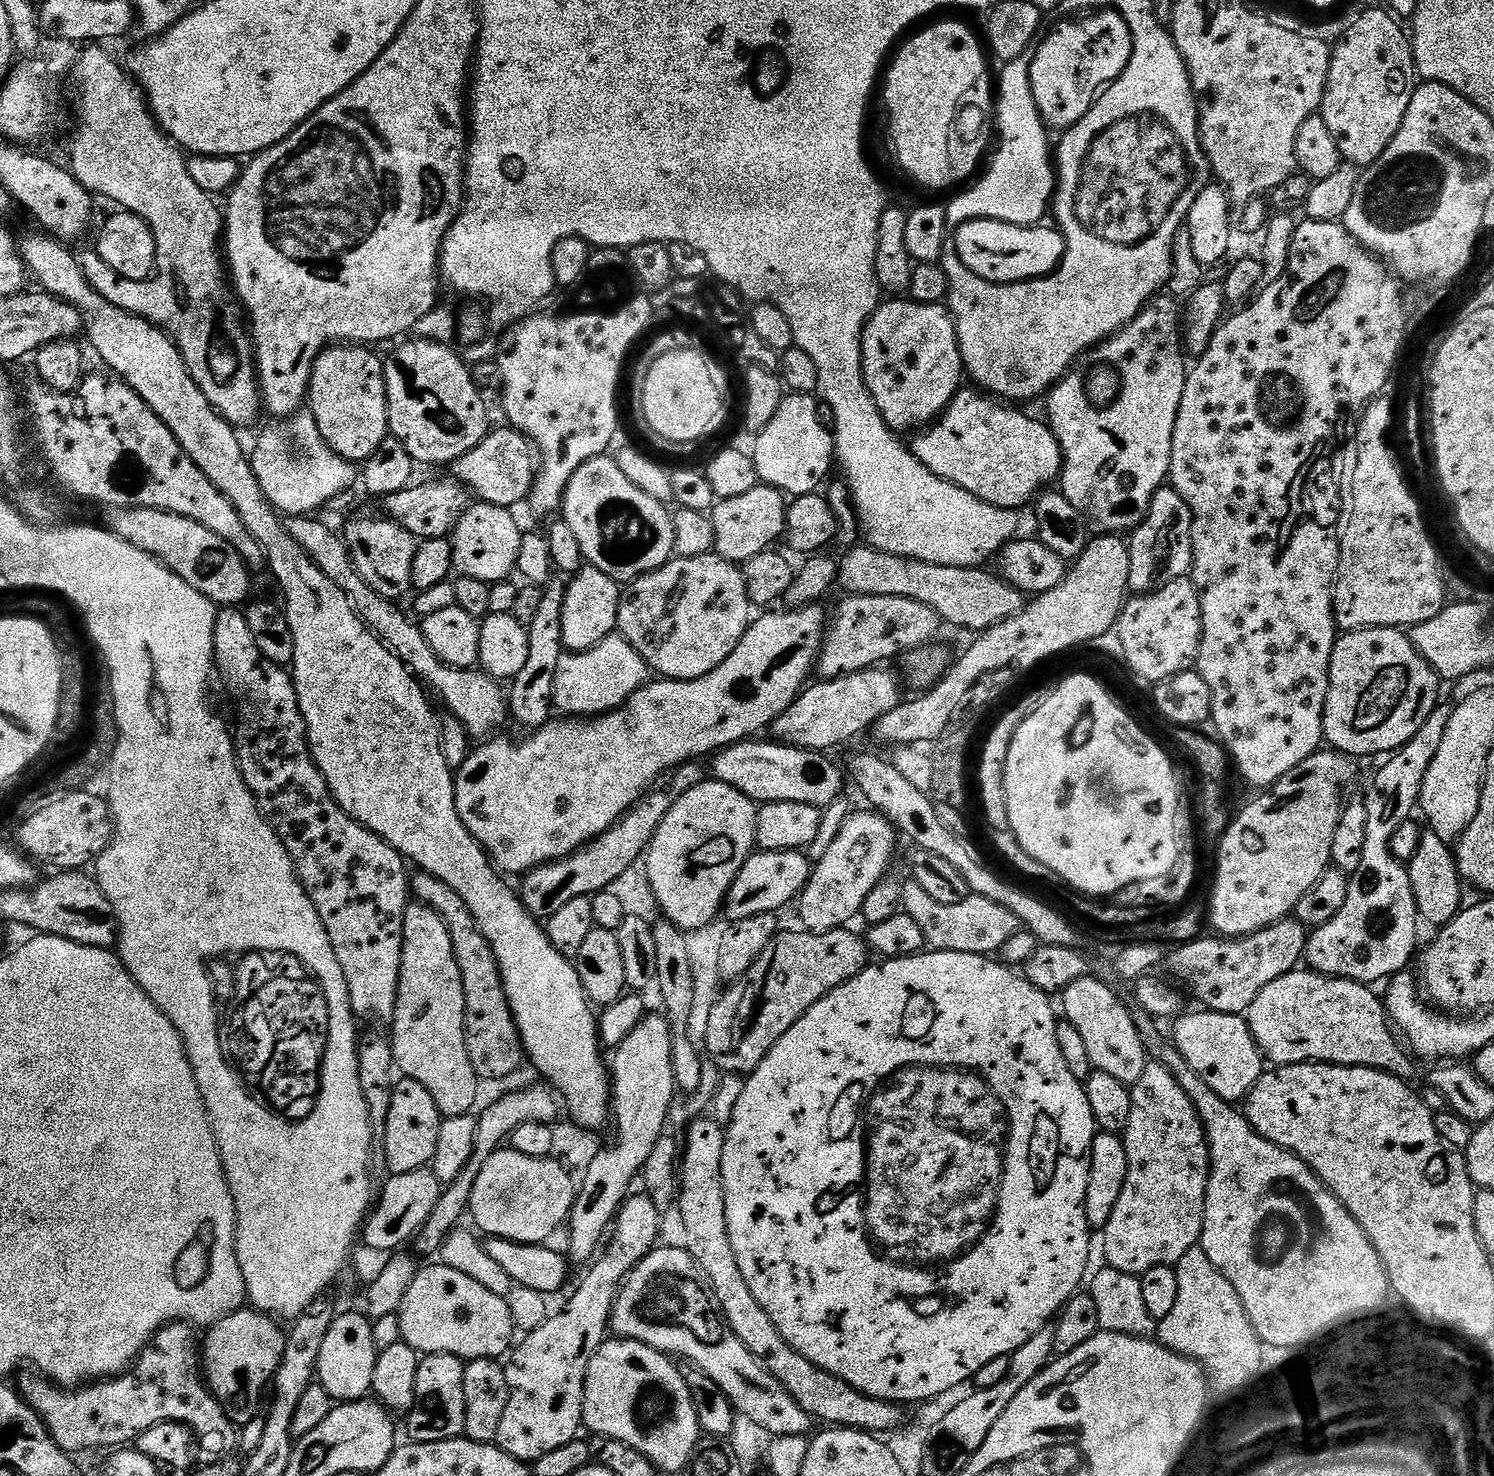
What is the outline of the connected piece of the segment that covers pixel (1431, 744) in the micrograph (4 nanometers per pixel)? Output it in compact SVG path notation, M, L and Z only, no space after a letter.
M1445 702L1437 703L1436 709L1430 714L1430 718L1426 718L1426 722L1422 722L1422 730L1418 730L1418 734L1414 734L1414 738L1410 738L1410 742L1406 742L1395 752L1391 753L1383 761L1384 765L1376 772L1376 777L1372 780L1372 785L1368 788L1368 797L1363 801L1366 806L1366 846L1362 846L1362 866L1358 866L1356 872L1351 873L1348 882L1348 893L1346 894L1346 906L1342 906L1342 910L1338 910L1338 914L1334 914L1334 918L1330 918L1330 922L1326 922L1320 928L1311 929L1308 946L1306 949L1306 964L1307 967L1314 972L1321 972L1323 976L1337 976L1343 980L1353 980L1359 984L1375 985L1375 980L1381 982L1387 981L1393 976L1397 976L1399 972L1405 971L1409 967L1408 963L1413 963L1414 957L1417 955L1418 947L1416 948L1416 924L1418 925L1418 913L1416 903L1414 902L1414 890L1410 886L1410 878L1408 877L1408 869L1400 861L1394 858L1394 854L1390 850L1390 838L1394 838L1394 830L1398 830L1398 826L1402 826L1402 822L1406 822L1415 813L1418 808L1420 791L1422 790L1422 782L1426 778L1426 770L1430 766L1430 762L1434 762L1434 758L1438 754L1438 750L1442 747L1442 734L1446 734L1446 722L1450 722L1452 717L1453 705Z

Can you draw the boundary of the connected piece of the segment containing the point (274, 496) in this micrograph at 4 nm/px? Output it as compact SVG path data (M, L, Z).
M301 410L295 415L291 417L287 421L288 428L268 428L264 433L260 436L260 441L256 444L256 449L251 449L250 459L252 461L252 469L254 470L254 474L258 478L258 484L262 486L262 490L266 494L266 498L269 502L272 503L272 507L276 509L277 512L283 514L285 517L287 516L307 516L309 514L319 513L319 508L323 509L327 506L332 499L334 499L338 495L342 495L347 493L349 489L352 487L351 484L358 480L358 468L355 463L351 460L344 460L340 455L331 448L328 443L322 438L322 434L318 430L318 426L316 425L316 419L312 416L311 411Z

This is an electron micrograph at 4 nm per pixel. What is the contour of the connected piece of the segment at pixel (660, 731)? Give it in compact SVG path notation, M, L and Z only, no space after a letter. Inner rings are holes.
M809 604L807 608L793 608L783 610L784 612L768 610L760 614L760 617L757 615L749 623L742 642L738 642L738 646L734 646L734 654L730 654L730 658L726 658L726 662L722 662L722 666L718 666L718 670L710 670L710 674L706 674L702 678L694 678L693 680L653 679L651 682L646 683L639 692L629 697L620 708L616 708L612 712L594 715L591 718L553 719L545 728L539 728L537 732L531 733L527 738L524 738L528 740L522 741L521 744L515 744L514 741L507 740L506 737L500 735L477 743L480 745L477 748L475 745L469 751L466 762L462 762L462 766L455 769L454 772L456 805L466 830L470 830L470 834L484 847L492 863L504 874L509 874L508 872L527 874L533 868L541 868L544 864L553 864L556 860L571 856L573 852L579 852L584 845L607 832L625 812L635 808L644 799L649 789L657 783L655 780L663 772L665 774L671 773L674 765L679 766L689 762L696 762L704 758L700 756L708 758L719 752L720 749L730 747L731 744L739 744L741 740L759 737L763 733L760 732L763 728L764 731L771 729L772 724L780 717L780 714L791 707L802 695L806 685L809 683L808 675L813 675L816 661L820 658L820 647L824 645L826 631L826 612L824 616L822 609L823 607L820 604Z

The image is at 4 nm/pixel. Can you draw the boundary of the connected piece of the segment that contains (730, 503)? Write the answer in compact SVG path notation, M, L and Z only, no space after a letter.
M763 482L747 494L738 494L738 498L717 500L716 507L710 513L714 522L715 555L729 560L731 564L742 566L756 554L769 551L775 545L772 543L784 536L788 506L785 493Z

